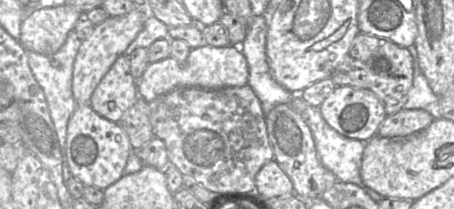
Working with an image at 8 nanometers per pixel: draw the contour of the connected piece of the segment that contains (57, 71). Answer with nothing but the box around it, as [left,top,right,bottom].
[27,29,83,186]

